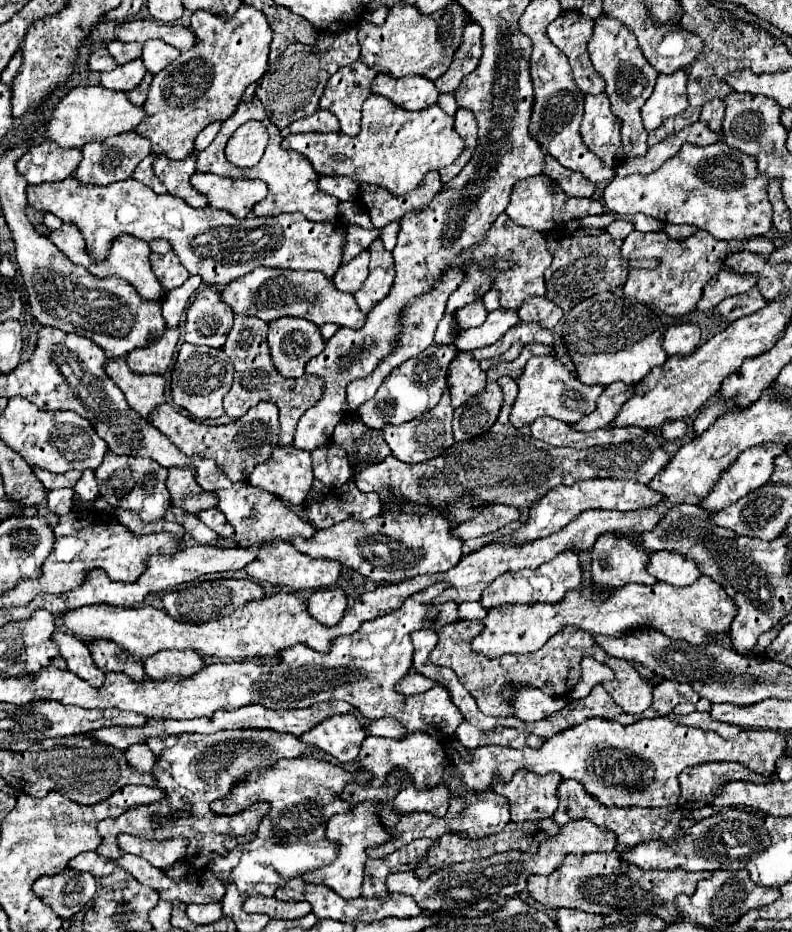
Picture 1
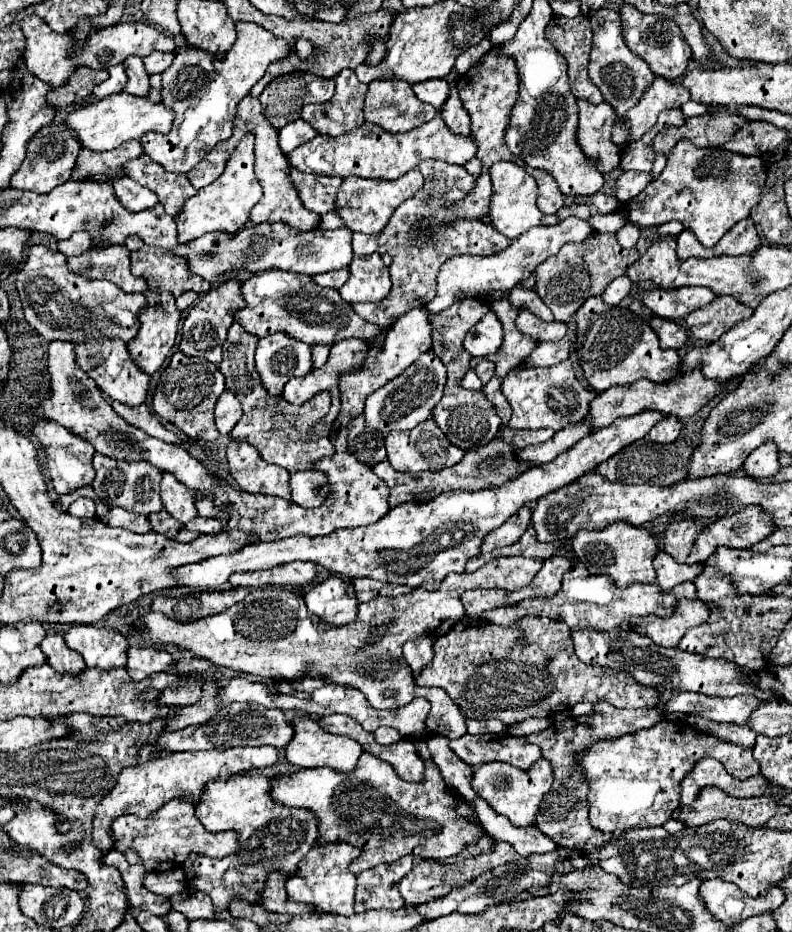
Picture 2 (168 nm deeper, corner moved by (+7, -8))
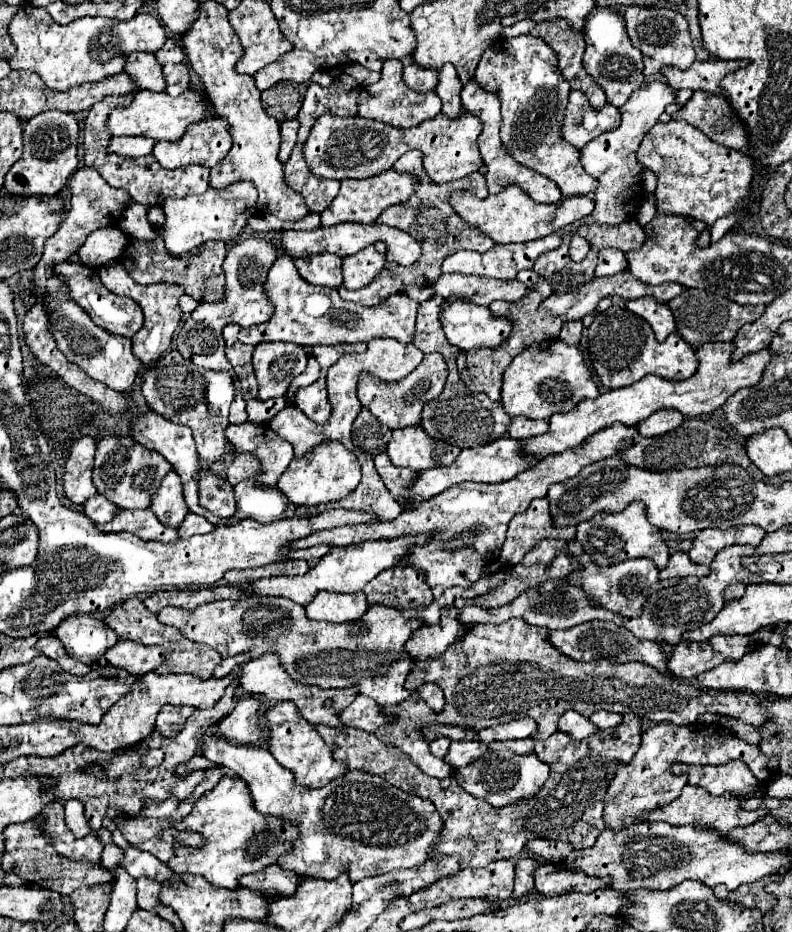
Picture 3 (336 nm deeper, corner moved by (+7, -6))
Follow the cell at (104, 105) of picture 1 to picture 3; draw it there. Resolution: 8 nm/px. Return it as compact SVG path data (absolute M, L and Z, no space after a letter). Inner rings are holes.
M187 89L185 93L171 97L167 93L153 93L153 91L139 91L133 103L125 109L113 109L109 115L109 131L113 135L135 135L135 137L151 137L151 139L165 139L165 141L179 141L185 135L185 129L197 121L205 121L213 117L211 103L205 95Z

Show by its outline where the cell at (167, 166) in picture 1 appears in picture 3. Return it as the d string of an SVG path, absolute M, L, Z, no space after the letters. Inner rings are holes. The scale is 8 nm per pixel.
M105 97L101 103L95 103L85 119L83 127L83 163L87 167L93 167L101 171L101 177L115 189L125 189L131 193L131 197L137 203L147 205L163 205L169 197L187 197L195 193L205 193L209 189L209 169L201 165L187 165L181 169L165 169L159 165L155 157L147 155L139 158L115 157L105 153L105 137L111 137L111 133L105 129L107 117L113 107L117 105L129 105L123 101L123 97Z

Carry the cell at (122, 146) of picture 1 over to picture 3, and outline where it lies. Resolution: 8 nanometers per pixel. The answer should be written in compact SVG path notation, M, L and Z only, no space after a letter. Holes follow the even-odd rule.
M113 137L109 143L109 153L117 153L123 157L143 157L151 155L155 141L145 137Z

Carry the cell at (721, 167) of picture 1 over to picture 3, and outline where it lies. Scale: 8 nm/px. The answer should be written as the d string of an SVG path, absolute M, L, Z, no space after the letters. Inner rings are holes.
M685 121L653 125L637 151L637 159L657 175L655 197L659 213L683 215L707 225L739 209L739 203L749 195L755 173L751 157L711 141Z

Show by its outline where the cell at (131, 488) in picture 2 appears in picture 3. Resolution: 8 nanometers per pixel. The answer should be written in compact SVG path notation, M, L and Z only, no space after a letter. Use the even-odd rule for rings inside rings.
M107 435L97 441L95 471L93 471L95 487L99 495L109 497L109 501L121 509L149 507L149 497L155 493L161 479L171 469L173 467L169 465L169 461L165 461L165 457L161 457L157 451L145 449L141 443L133 441L133 437L129 435Z

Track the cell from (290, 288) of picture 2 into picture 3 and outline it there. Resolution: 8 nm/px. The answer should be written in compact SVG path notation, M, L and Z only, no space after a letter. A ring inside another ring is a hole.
M281 255L271 267L265 283L265 293L275 307L273 317L267 323L253 325L239 331L239 341L247 345L259 345L265 341L287 341L303 347L313 345L339 345L339 343L367 343L377 337L391 337L405 345L415 337L415 315L419 303L405 293L395 293L381 305L365 307L351 301L343 301L337 289L309 285L299 277L291 257Z

